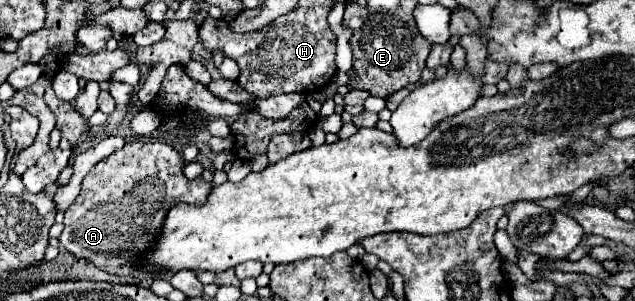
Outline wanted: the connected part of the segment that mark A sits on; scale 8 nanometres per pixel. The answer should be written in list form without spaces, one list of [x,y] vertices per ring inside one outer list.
[[[133,140],[133,142],[127,142],[125,148],[113,152],[111,156],[97,162],[91,168],[91,172],[83,178],[81,194],[77,196],[75,204],[65,212],[64,229],[58,239],[61,245],[67,248],[73,256],[91,262],[93,266],[97,266],[99,270],[103,270],[107,274],[133,276],[139,280],[165,278],[167,276],[165,270],[161,270],[161,272],[159,270],[143,270],[143,268],[139,270],[137,256],[145,254],[145,250],[149,250],[153,246],[153,242],[157,240],[157,236],[161,232],[161,226],[163,226],[167,212],[175,204],[179,204],[179,202],[205,204],[211,190],[213,190],[213,184],[205,182],[203,178],[187,180],[183,176],[183,158],[169,144]]]

